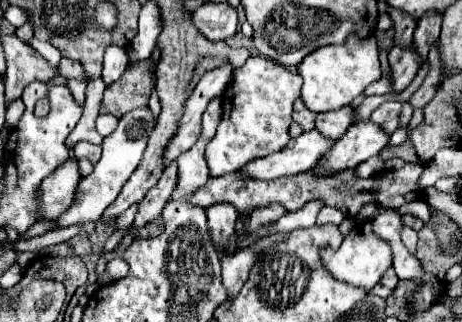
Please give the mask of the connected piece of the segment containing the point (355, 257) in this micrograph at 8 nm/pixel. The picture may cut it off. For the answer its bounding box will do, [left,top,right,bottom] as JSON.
[321,223,393,289]

